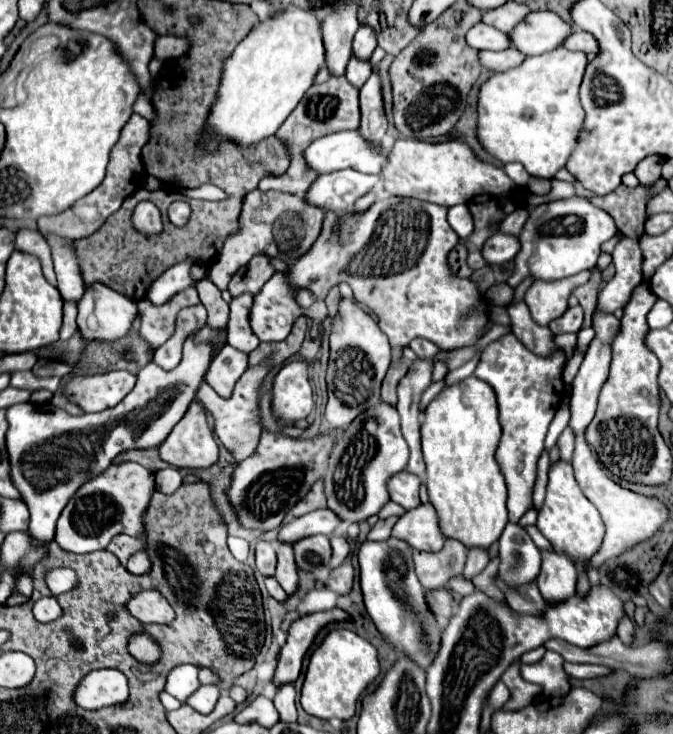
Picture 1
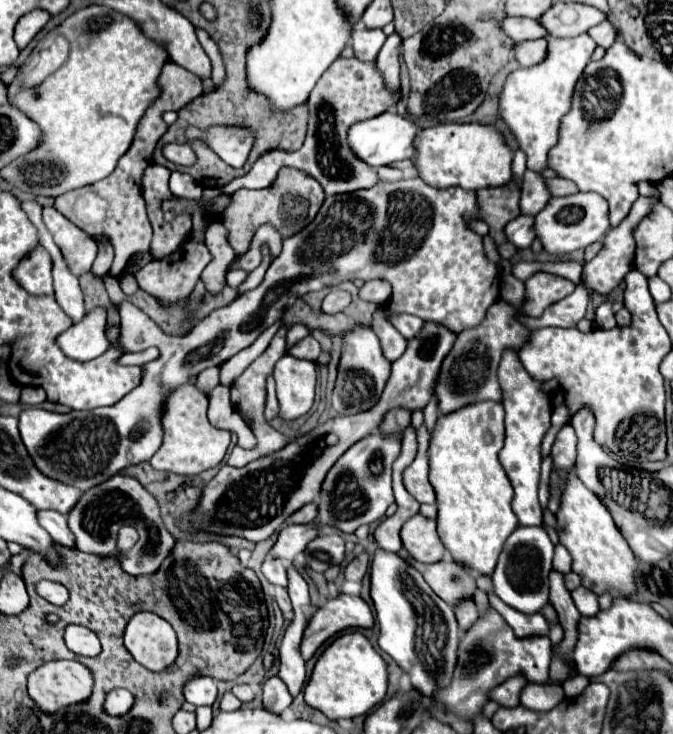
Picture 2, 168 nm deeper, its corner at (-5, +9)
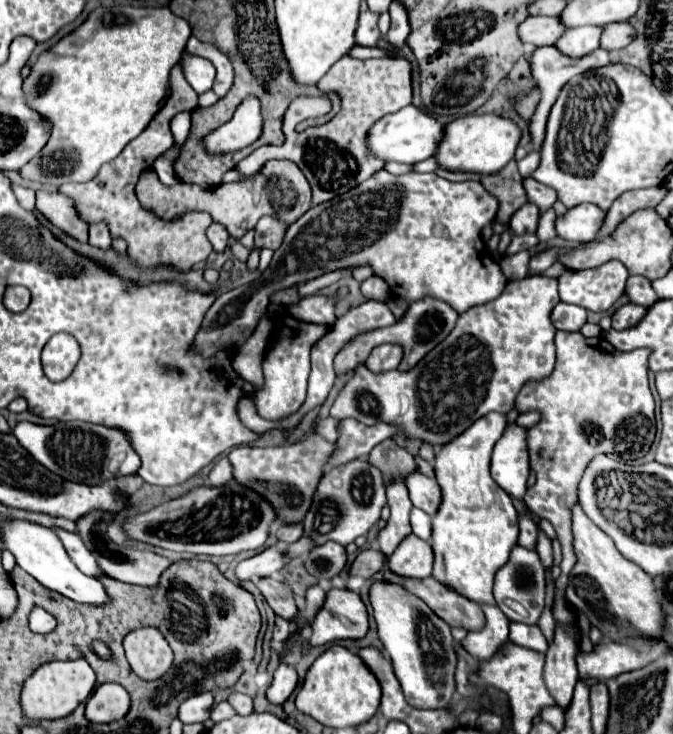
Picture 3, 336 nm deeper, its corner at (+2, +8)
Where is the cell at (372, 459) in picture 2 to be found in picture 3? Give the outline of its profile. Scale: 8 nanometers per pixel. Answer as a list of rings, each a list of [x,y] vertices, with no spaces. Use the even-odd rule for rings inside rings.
[[[352,459],[340,467],[334,467],[328,475],[322,475],[318,489],[312,497],[312,505],[302,521],[302,527],[316,545],[322,545],[326,541],[348,545],[356,537],[366,535],[368,529],[380,521],[380,511],[384,505],[386,493],[382,471],[366,459]]]

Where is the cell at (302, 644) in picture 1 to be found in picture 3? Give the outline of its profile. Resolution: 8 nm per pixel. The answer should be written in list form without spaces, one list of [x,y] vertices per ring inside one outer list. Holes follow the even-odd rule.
[[[330,589],[326,603],[312,621],[310,645],[338,639],[362,639],[368,633],[368,613],[362,599],[348,589]]]

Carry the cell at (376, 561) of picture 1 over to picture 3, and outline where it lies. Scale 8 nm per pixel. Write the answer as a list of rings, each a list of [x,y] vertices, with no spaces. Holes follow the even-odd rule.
[[[374,581],[370,587],[370,603],[374,609],[374,619],[378,625],[378,639],[388,653],[396,679],[402,685],[408,705],[418,709],[442,709],[450,703],[456,681],[456,651],[452,647],[452,629],[442,621],[424,601],[418,601],[406,587]]]

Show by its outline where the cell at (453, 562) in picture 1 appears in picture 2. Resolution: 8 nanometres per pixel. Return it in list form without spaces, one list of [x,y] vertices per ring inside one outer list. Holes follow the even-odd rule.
[[[451,558],[437,564],[421,564],[417,560],[411,560],[409,564],[421,572],[431,590],[449,606],[457,606],[461,600],[473,598],[477,590],[475,576],[463,564],[457,564]]]

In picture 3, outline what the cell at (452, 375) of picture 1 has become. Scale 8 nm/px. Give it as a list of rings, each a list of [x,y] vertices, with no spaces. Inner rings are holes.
[[[418,471],[410,473],[406,477],[406,487],[410,493],[410,501],[414,507],[426,511],[428,515],[434,515],[440,505],[440,487],[436,479],[430,479]]]

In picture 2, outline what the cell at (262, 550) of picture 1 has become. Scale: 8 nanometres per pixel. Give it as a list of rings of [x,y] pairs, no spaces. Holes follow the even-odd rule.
[[[267,556],[265,562],[263,562],[263,574],[271,584],[287,588],[287,570],[285,570],[281,560],[275,560],[275,558]]]

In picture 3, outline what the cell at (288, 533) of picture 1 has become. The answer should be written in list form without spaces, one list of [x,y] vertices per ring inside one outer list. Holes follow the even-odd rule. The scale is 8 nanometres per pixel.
[[[276,545],[264,549],[262,553],[244,559],[238,567],[236,567],[236,575],[238,579],[252,579],[252,577],[268,577],[274,571],[282,569],[288,563],[288,555],[284,551],[280,551]]]

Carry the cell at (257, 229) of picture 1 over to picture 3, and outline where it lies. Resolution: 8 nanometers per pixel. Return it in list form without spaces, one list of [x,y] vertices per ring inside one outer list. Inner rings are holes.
[[[278,159],[268,161],[260,169],[260,173],[254,175],[252,179],[226,183],[216,187],[216,191],[206,191],[198,185],[188,185],[188,183],[164,187],[156,171],[150,169],[140,175],[140,181],[136,185],[136,197],[138,201],[142,201],[144,209],[152,211],[160,219],[176,219],[186,211],[206,211],[212,215],[216,223],[224,225],[230,237],[234,239],[244,237],[246,231],[254,229],[258,219],[264,215],[272,215],[282,223],[292,225],[312,207],[312,191],[304,173],[292,161],[278,161]]]

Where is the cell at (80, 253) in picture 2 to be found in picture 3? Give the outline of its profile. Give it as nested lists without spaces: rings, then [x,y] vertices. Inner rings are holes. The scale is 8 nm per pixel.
[[[38,191],[36,193],[36,209],[66,235],[74,237],[80,243],[88,243],[86,221],[82,221],[78,217],[78,213],[74,213],[74,203],[66,197],[62,197],[62,193]]]

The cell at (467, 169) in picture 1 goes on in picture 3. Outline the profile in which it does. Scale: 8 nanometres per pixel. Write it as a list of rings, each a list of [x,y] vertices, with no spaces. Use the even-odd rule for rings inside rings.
[[[464,115],[454,119],[444,127],[442,139],[436,147],[434,159],[440,169],[460,171],[460,173],[478,173],[492,175],[498,173],[512,157],[520,139],[520,129],[514,121],[498,117],[498,115]]]

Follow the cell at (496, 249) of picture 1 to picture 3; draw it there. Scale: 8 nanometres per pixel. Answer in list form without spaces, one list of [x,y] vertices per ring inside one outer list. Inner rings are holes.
[[[522,205],[522,209],[518,209],[514,213],[514,217],[510,219],[510,231],[514,235],[524,235],[524,233],[534,233],[536,227],[538,227],[538,219],[540,219],[540,213],[538,213],[538,207],[536,205]]]

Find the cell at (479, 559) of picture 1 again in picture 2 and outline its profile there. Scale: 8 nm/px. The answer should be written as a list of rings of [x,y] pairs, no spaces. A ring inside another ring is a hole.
[[[463,602],[463,606],[455,608],[455,616],[457,616],[457,622],[459,622],[459,628],[465,630],[465,628],[471,628],[471,624],[475,624],[477,620],[477,608],[475,608],[475,602]]]

